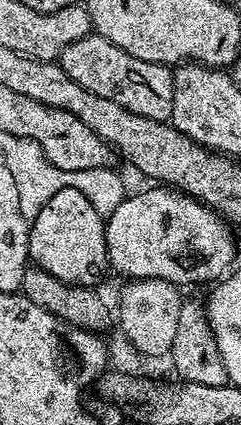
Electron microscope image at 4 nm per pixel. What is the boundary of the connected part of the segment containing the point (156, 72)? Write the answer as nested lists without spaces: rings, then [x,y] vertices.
[[[93,32],[76,40],[76,44],[68,44],[60,64],[64,72],[68,72],[68,76],[72,76],[72,80],[76,80],[83,88],[88,88],[88,92],[96,92],[96,96],[104,96],[104,100],[112,100],[120,104],[120,108],[136,112],[136,116],[148,116],[148,120],[157,122],[169,119],[174,91],[171,67],[140,60]]]

